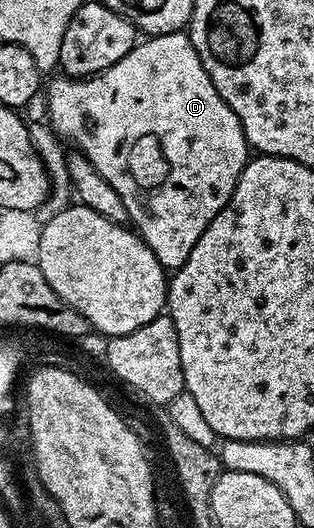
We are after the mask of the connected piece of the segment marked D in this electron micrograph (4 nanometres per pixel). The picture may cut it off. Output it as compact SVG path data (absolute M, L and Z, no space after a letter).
M184 31L153 35L137 42L133 51L126 53L126 57L122 57L122 61L110 65L110 69L92 75L89 79L75 80L60 77L60 80L53 85L52 96L48 99L48 115L47 118L60 139L64 141L73 139L74 142L80 143L79 150L92 162L94 169L102 173L102 177L106 177L110 189L114 189L114 193L122 197L122 205L126 205L126 213L131 226L138 232L144 244L152 250L154 257L158 257L158 261L165 269L181 267L186 257L190 257L190 249L198 245L198 237L206 233L206 225L210 225L210 221L214 221L214 217L218 217L218 213L230 201L234 193L234 185L250 158L248 138L244 136L244 130L234 109L230 109L230 105L222 101L218 89L214 89L214 81L210 81L191 39Z

